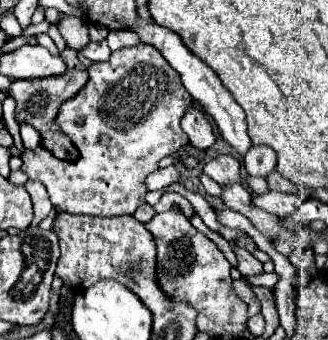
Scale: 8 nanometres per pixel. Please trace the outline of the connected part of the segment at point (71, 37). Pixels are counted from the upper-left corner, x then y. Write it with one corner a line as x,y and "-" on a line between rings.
63,16
61,22
57,24
61,36
65,38
67,46
73,50
79,50
81,46
87,46
89,42
89,32
87,32
87,24
79,18
71,18
71,16

